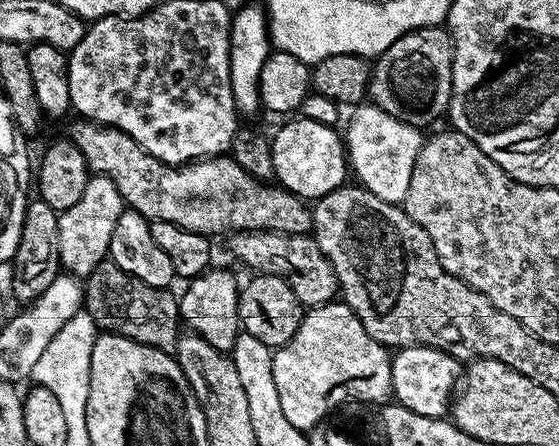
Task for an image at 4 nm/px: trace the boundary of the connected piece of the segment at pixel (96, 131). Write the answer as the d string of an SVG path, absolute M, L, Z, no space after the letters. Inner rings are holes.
M92 121L77 122L81 123L75 124L67 135L79 153L83 153L90 172L111 177L111 181L115 181L115 189L119 189L125 198L126 208L138 211L144 219L171 221L183 229L210 237L235 231L282 231L288 235L303 235L313 226L310 208L302 200L280 185L270 185L247 173L247 169L239 166L232 157L210 157L159 169L155 160L127 133Z

